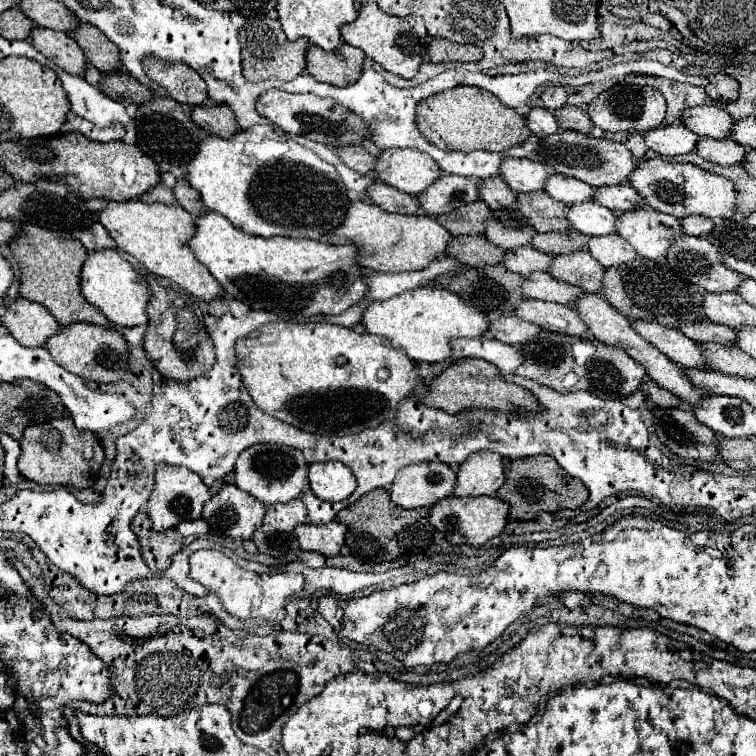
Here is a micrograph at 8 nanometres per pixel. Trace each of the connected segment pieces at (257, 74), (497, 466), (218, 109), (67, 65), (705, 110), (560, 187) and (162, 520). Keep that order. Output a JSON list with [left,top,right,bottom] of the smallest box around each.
[[240,16,310,82],[454,452,504,496],[192,104,238,138],[32,28,88,76],[682,104,734,138],[546,174,598,204],[146,464,212,530]]

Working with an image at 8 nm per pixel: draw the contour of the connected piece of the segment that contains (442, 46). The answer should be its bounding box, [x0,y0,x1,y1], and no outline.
[428,38,482,62]

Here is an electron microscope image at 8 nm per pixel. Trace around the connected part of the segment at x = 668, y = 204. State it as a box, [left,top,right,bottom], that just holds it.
[630,158,736,218]

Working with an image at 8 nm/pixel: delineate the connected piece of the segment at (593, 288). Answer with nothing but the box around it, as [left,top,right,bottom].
[548,252,606,292]

